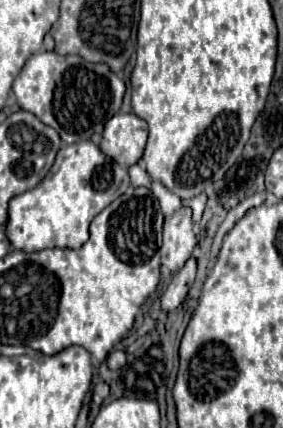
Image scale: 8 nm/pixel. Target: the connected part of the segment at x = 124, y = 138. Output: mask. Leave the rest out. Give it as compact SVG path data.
M117 113L105 123L101 151L123 167L135 165L147 145L147 123L133 113Z

